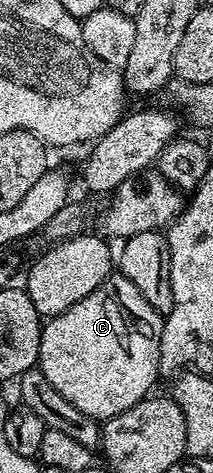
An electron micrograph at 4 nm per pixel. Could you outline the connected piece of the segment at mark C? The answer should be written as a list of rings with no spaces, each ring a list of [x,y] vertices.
[[[109,276],[98,290],[86,294],[82,302],[74,302],[70,310],[51,317],[40,329],[40,358],[38,367],[46,374],[46,382],[73,404],[82,414],[93,416],[97,422],[109,420],[112,416],[130,410],[142,402],[153,391],[156,375],[161,375],[160,335],[164,329],[164,320],[159,312],[138,294],[138,286],[125,276]]]

